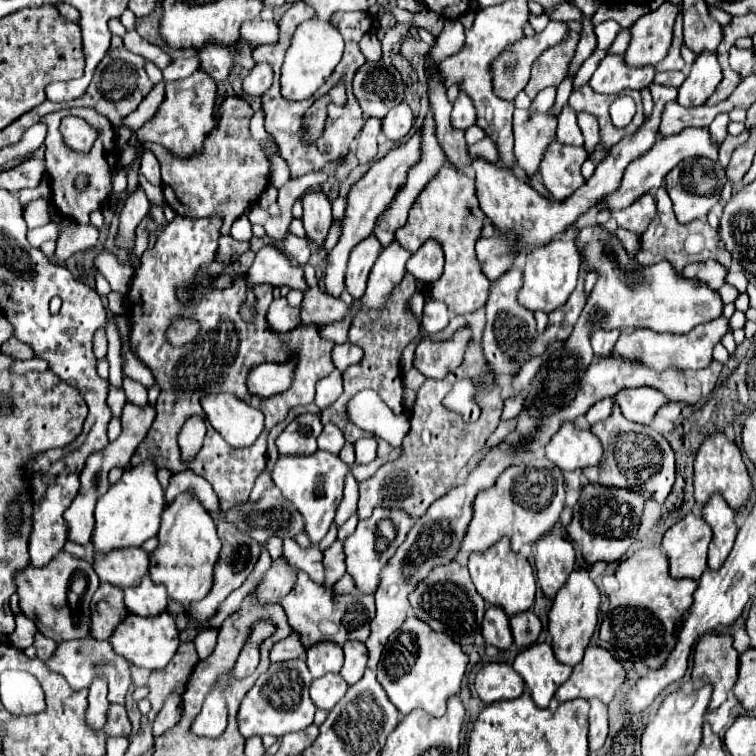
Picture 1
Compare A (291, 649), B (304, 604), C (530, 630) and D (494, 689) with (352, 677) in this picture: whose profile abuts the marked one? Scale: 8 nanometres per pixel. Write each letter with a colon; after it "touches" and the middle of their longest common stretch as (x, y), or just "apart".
A: apart
B: touches (353, 639)
C: apart
D: apart

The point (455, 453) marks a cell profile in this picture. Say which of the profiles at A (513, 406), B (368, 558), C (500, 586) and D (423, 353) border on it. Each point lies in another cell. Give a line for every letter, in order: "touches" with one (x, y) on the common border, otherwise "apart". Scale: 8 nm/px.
A: touches (502, 409)
B: touches (389, 508)
C: apart
D: touches (456, 367)

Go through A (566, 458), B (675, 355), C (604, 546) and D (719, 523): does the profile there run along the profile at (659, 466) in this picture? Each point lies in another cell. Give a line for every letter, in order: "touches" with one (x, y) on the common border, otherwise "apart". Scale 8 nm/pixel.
A: touches (602, 450)
B: apart
C: touches (617, 487)
D: apart

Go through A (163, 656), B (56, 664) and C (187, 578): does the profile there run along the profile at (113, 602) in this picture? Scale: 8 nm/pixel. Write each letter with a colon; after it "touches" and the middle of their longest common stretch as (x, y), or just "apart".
A: touches (118, 625)
B: touches (99, 639)
C: apart

